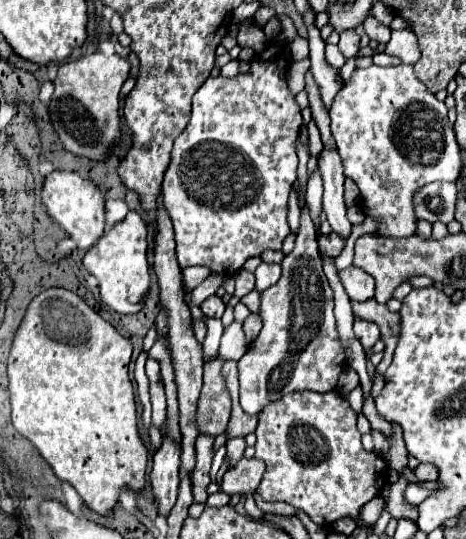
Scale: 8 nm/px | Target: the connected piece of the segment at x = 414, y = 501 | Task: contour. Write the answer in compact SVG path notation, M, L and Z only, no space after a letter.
M409 483L409 487L405 489L405 501L409 501L411 505L419 505L427 495L429 495L429 489L421 489L415 483Z

